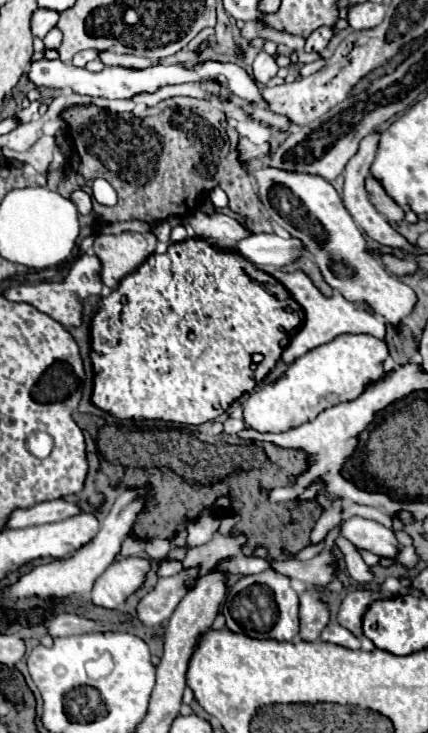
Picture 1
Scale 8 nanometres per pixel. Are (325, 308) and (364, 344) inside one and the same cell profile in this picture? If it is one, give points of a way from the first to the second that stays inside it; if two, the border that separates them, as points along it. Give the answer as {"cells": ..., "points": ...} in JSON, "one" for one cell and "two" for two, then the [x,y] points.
{"cells":"two","points":[[289,364],[311,351],[311,349],[329,343],[329,341],[342,334],[367,334],[377,337],[377,339],[385,340]]}

